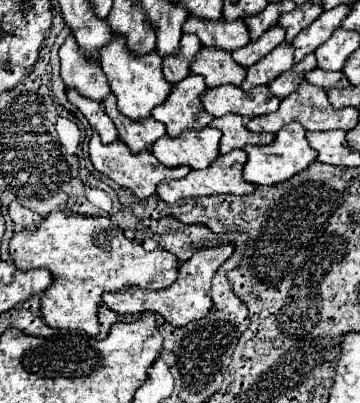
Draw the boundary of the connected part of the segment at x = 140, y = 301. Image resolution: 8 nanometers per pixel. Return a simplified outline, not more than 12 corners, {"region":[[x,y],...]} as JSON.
{"region":[[232,245],[204,247],[164,289],[120,289],[102,303],[184,327],[212,309],[210,281]]}

